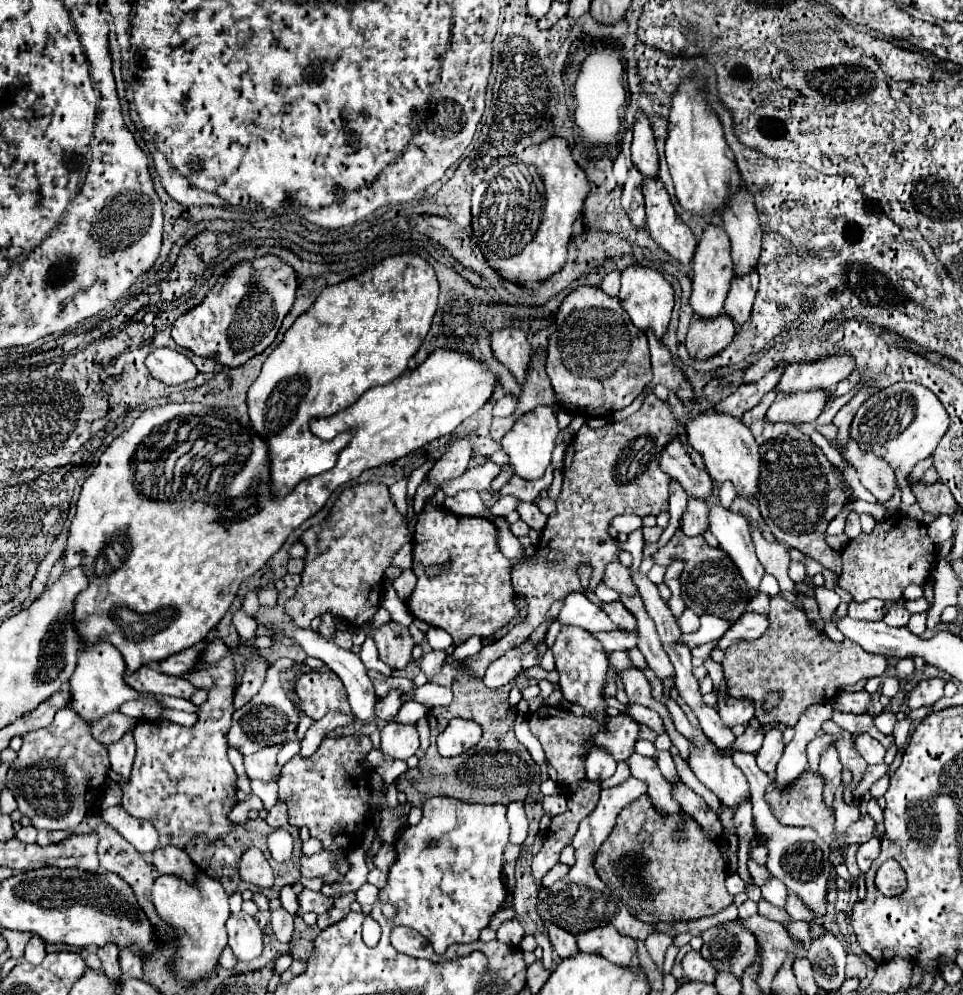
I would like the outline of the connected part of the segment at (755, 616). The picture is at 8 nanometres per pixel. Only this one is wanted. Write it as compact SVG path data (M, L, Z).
M746 611L726 633L724 637L718 641L716 647L720 649L728 649L732 643L738 641L754 641L758 637L762 637L768 629L768 617L760 615L756 611Z

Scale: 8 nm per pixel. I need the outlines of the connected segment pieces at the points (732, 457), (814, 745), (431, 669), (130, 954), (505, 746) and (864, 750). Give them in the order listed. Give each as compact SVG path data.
M698 411L694 417L686 421L686 433L690 445L704 457L706 471L716 483L732 481L740 497L752 497L758 491L760 479L760 453L758 443L752 437L750 429L732 415L718 411Z
M828 734L816 737L812 743L808 743L808 769L810 771L818 769L818 759L822 755L824 747L828 747L828 743L832 743L832 737Z
M430 651L430 653L426 653L426 655L422 657L420 669L424 671L424 675L426 675L428 679L432 679L432 677L440 671L444 659L446 659L446 653L444 653L444 651Z
M120 949L120 967L122 967L122 973L126 977L142 979L142 975L144 975L144 963L142 963L142 959L134 951Z
M462 669L460 675L452 683L454 701L448 707L434 707L428 713L428 723L434 729L432 741L436 739L436 723L448 723L452 717L464 717L476 721L484 735L476 747L472 747L468 753L462 753L458 757L442 757L436 749L436 743L430 743L430 747L424 757L420 759L420 765L416 769L408 769L400 777L398 791L404 791L408 801L412 805L422 805L428 797L444 795L452 797L464 803L500 803L508 805L510 801L522 801L526 799L530 785L536 777L536 761L530 757L528 749L516 739L514 735L514 719L516 711L508 705L508 693L514 687L516 681L500 687L500 689L488 689L480 677L476 677L472 671Z
M860 733L852 737L856 751L860 753L860 757L864 757L866 763L882 763L884 761L884 753L886 749L868 733Z

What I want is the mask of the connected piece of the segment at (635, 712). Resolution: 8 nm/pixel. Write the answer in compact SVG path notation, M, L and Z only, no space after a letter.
M628 703L626 705L626 715L634 717L634 721L638 721L640 725L648 725L650 729L654 729L656 733L664 733L664 721L660 719L660 715L644 705L638 705L638 703Z

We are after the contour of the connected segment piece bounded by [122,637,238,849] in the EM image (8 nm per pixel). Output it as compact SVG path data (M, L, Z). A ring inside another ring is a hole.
M218 637L208 639L202 647L200 647L200 659L196 661L196 665L182 675L182 679L190 681L194 687L200 687L208 693L208 699L200 705L198 709L198 721L192 727L184 727L176 723L168 721L140 721L134 729L134 739L136 739L136 759L132 765L132 775L130 775L130 783L124 785L124 799L122 799L122 807L132 815L132 817L140 817L150 821L158 835L160 835L160 845L174 845L184 849L184 845L204 833L208 839L216 839L220 835L226 835L228 831L232 831L234 823L228 821L226 813L238 803L236 799L236 773L234 767L230 765L226 751L226 733L230 729L230 721L232 721L232 697L234 697L234 655L228 649L228 645L224 641L220 641Z

